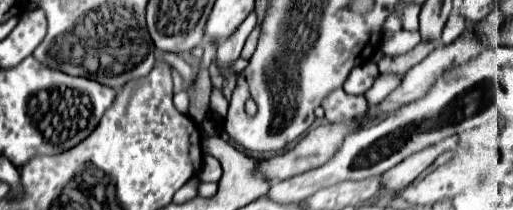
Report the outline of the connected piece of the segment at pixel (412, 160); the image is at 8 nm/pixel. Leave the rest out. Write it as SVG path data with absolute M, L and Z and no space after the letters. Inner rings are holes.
M455 135L429 147L429 151L425 149L425 151L419 151L417 155L411 155L409 159L405 159L405 163L399 163L397 167L383 173L383 179L381 179L383 187L389 187L389 189L407 187L415 177L421 175L421 171L431 167L439 155L443 155L445 151L453 151L457 145L459 145L459 137Z

